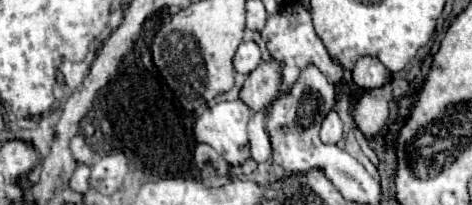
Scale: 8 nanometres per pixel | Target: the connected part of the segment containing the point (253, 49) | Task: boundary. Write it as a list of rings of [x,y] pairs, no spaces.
[[[241,42],[235,58],[233,58],[233,66],[239,74],[249,74],[253,72],[261,62],[261,48],[255,42]]]

